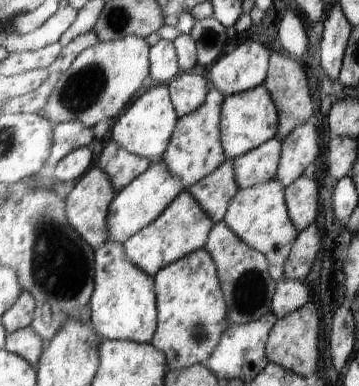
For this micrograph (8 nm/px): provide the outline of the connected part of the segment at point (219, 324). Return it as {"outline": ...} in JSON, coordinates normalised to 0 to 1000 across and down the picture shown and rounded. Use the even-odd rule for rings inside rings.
{"outline":[[[540,650],[474,681],[426,715],[437,788],[437,842],[418,889],[465,922],[479,959],[571,943],[596,915],[618,868],[643,845],[627,759],[607,715],[607,689],[585,653]]]}

